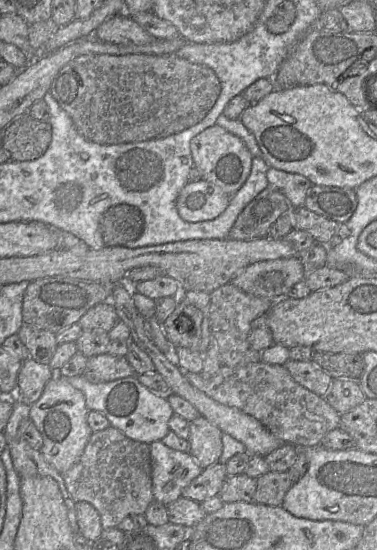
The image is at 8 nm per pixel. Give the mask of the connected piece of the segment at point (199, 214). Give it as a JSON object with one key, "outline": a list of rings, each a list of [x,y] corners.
{"outline":[[[208,180],[189,182],[181,190],[176,207],[179,216],[188,222],[201,222],[219,216],[232,195]]]}

